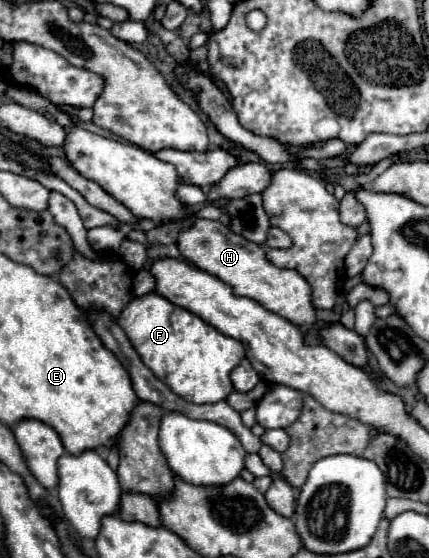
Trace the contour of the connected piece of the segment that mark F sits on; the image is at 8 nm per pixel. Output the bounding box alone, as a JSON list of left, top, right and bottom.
[118,292,244,404]

